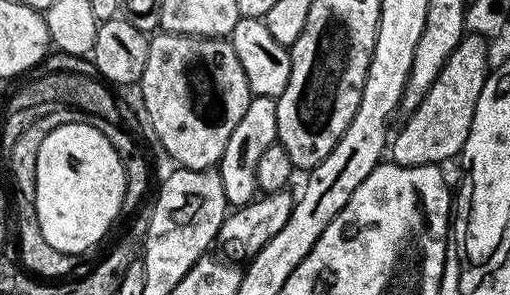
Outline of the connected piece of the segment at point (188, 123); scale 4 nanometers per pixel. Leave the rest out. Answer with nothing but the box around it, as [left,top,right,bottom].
[138,33,253,169]

